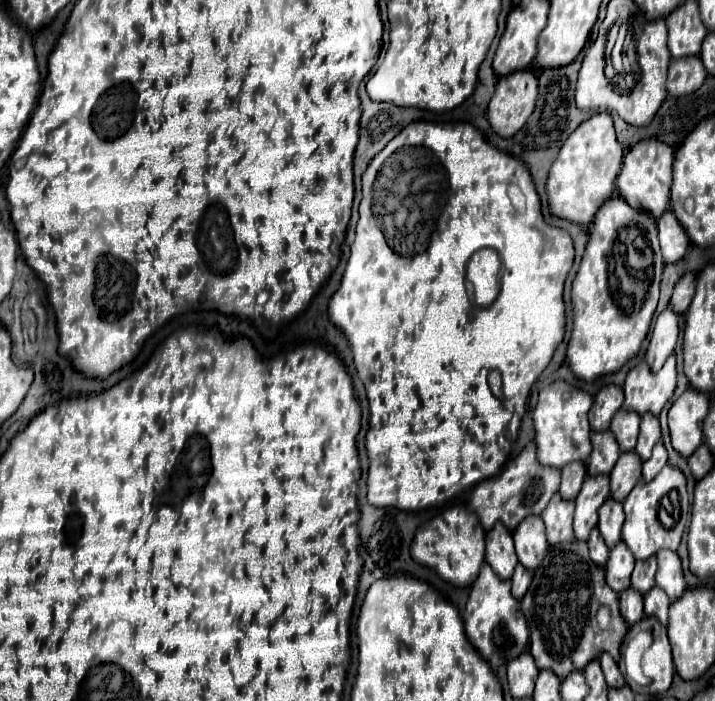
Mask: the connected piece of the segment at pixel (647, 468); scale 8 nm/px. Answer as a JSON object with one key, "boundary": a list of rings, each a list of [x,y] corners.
{"boundary":[[[659,442],[659,444],[653,448],[653,456],[643,464],[643,476],[641,476],[641,478],[643,478],[645,482],[651,482],[665,464],[667,464],[667,452],[665,452],[665,448],[663,448],[663,442]]]}

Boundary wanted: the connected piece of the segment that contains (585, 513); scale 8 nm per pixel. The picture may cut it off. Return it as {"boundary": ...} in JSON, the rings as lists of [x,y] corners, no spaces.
{"boundary":[[[595,476],[583,482],[583,488],[575,500],[575,538],[577,540],[589,540],[591,528],[598,523],[598,510],[601,504],[609,498],[609,478],[607,476]]]}

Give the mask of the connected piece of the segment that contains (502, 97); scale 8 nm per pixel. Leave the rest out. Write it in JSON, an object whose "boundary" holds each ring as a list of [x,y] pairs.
{"boundary":[[[519,70],[499,78],[497,90],[489,102],[487,118],[501,138],[511,138],[521,130],[535,108],[537,78],[531,70]]]}

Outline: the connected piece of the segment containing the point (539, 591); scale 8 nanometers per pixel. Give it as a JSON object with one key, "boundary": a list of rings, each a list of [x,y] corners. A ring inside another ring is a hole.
{"boundary":[[[573,540],[551,548],[543,564],[535,570],[529,592],[519,602],[531,630],[529,652],[541,670],[551,670],[559,678],[565,678],[573,670],[585,670],[603,652],[619,660],[627,624],[619,614],[617,592],[605,582],[605,570],[589,558],[587,542]],[[601,606],[611,610],[611,622],[605,630],[595,620]]]}

